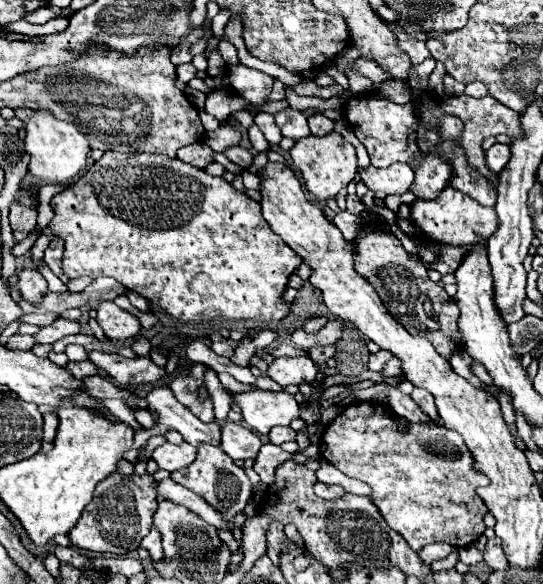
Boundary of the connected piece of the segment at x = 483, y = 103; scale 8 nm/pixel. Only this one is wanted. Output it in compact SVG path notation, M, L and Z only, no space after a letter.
M449 96L445 100L439 102L441 108L445 108L445 112L459 116L465 124L463 130L463 138L461 138L461 146L469 158L469 164L473 168L477 168L479 172L483 172L483 176L487 176L493 184L497 184L497 174L489 172L489 168L485 166L485 152L481 150L481 142L489 136L497 136L497 134L507 134L507 136L521 136L521 128L519 128L519 114L507 106L503 106L501 102L497 102L493 96L485 96L481 100L471 98L471 96Z

